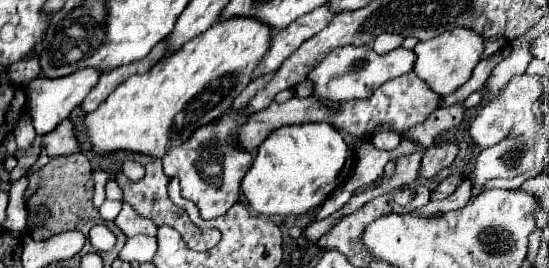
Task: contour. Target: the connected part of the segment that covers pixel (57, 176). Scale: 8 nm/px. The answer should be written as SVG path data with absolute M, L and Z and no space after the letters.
M81 152L71 154L71 156L51 158L51 162L47 162L43 168L31 172L29 174L29 188L25 192L25 202L29 206L37 206L37 204L51 206L51 218L49 218L47 226L43 226L43 228L35 230L35 234L31 234L35 240L41 240L41 238L45 240L61 230L81 230L85 234L85 238L89 238L89 230L95 224L105 224L117 236L117 246L125 246L125 242L127 242L127 236L113 222L103 220L99 216L99 210L93 206L91 162Z

